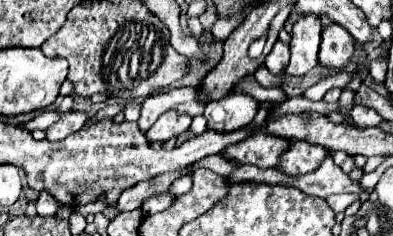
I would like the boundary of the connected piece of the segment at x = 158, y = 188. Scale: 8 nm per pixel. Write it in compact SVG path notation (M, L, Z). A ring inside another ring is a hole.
M173 172L173 174L163 174L163 176L157 176L155 180L147 180L147 182L139 182L135 188L129 188L123 192L123 196L119 196L115 208L117 212L127 212L127 210L135 210L137 206L141 206L149 196L153 194L161 194L161 192L167 192L171 182L175 178L179 178L181 174L179 172Z

